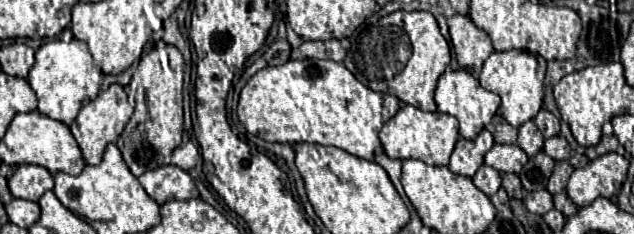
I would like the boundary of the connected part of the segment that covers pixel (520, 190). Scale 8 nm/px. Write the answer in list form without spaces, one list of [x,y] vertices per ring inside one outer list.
[[[504,173],[502,175],[502,187],[514,199],[524,199],[526,197],[526,189],[522,187],[522,183],[520,183],[520,179],[518,179],[516,173]]]

